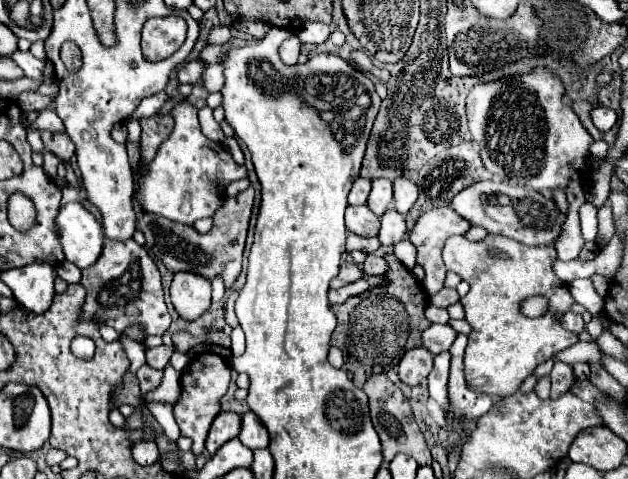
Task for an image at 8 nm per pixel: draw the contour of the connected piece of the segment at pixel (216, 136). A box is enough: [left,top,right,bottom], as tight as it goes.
[198,105,224,141]

